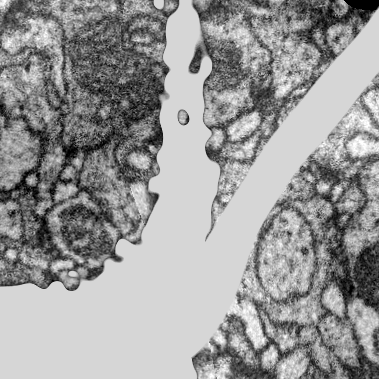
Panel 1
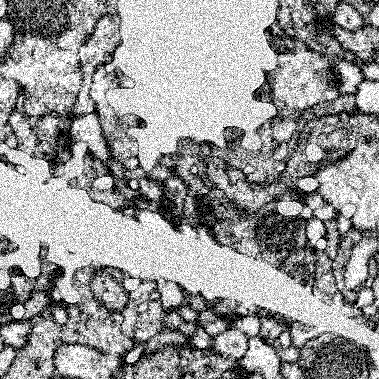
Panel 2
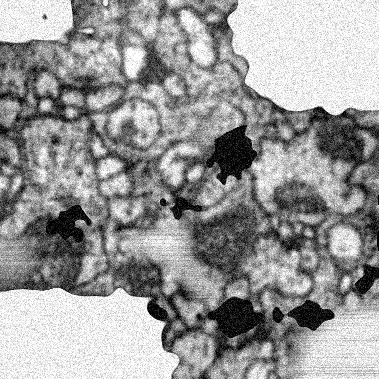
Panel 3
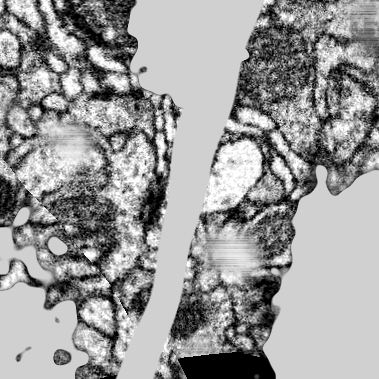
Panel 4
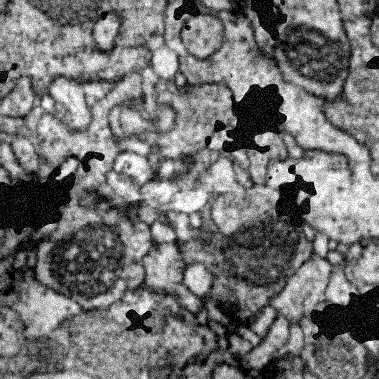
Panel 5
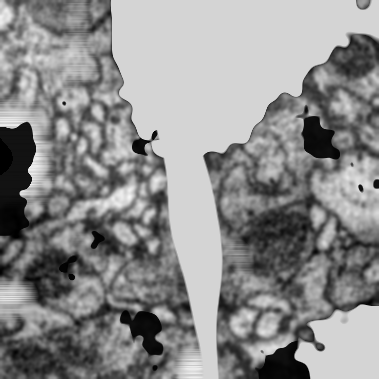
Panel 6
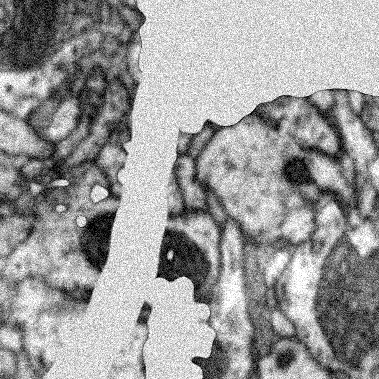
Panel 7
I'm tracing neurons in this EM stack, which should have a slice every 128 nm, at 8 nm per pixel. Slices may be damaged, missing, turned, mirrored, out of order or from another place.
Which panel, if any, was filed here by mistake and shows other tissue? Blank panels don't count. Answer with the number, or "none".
7

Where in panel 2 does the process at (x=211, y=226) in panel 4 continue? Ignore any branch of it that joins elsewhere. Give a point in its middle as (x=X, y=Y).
(x=162, y=339)

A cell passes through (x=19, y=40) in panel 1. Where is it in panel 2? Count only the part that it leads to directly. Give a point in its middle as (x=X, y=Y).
(x=301, y=79)

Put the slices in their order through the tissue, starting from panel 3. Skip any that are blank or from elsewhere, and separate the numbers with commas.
3, 5, 6, 2, 1, 4

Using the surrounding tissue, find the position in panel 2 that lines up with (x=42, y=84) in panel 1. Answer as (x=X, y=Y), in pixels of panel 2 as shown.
(x=299, y=138)

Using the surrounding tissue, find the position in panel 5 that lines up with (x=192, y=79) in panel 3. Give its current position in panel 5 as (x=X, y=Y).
(x=200, y=68)

